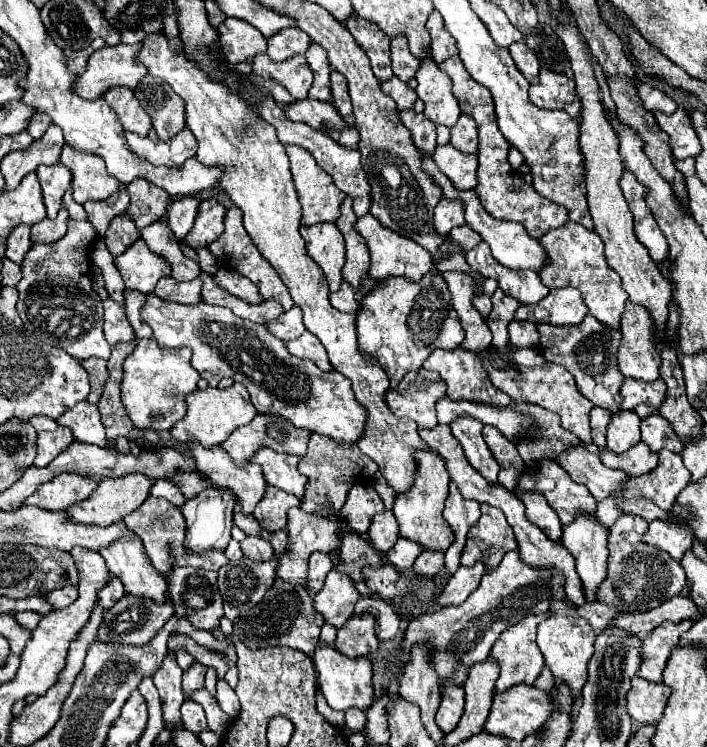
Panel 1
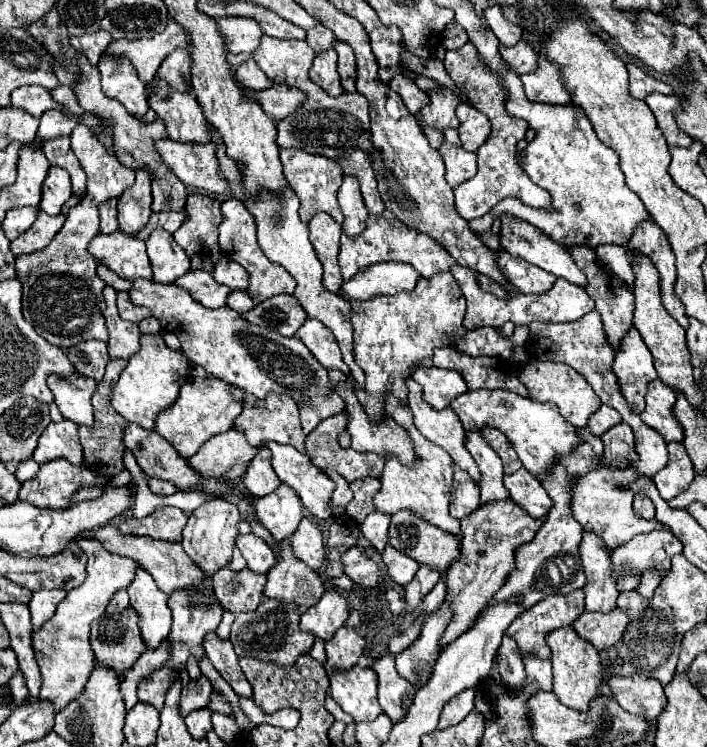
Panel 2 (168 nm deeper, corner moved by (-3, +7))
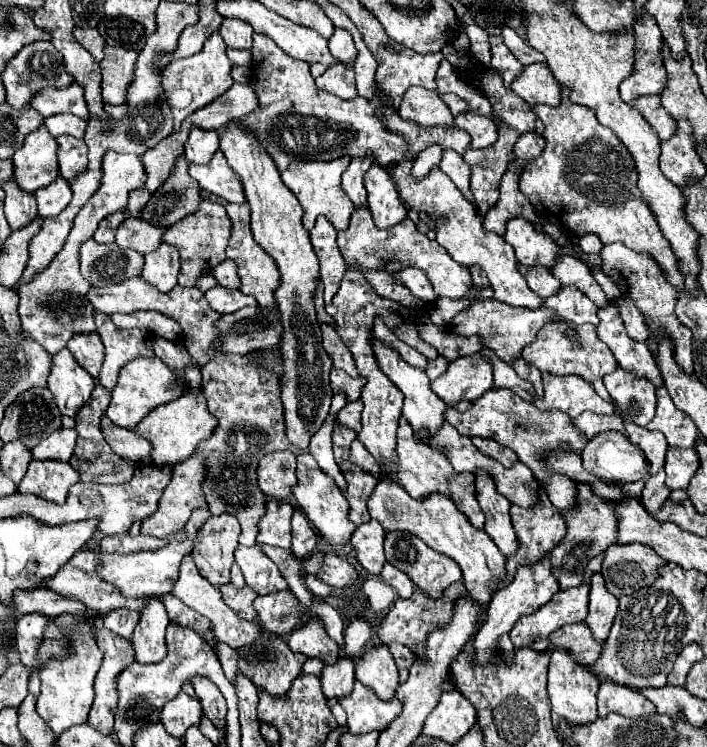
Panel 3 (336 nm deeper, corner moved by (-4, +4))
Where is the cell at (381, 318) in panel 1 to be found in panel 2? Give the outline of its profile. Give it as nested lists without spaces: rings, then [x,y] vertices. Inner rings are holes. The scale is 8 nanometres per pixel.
[[[439,272],[429,280],[419,278],[413,292],[399,292],[395,298],[371,298],[365,302],[351,300],[351,324],[355,330],[355,360],[365,370],[365,388],[355,386],[355,394],[359,402],[369,412],[371,420],[385,418],[385,392],[391,392],[401,402],[407,402],[407,384],[405,380],[411,376],[413,366],[425,358],[433,356],[435,346],[451,346],[455,340],[467,336],[467,328],[463,326],[465,318],[465,298],[463,292],[453,278],[451,272]]]

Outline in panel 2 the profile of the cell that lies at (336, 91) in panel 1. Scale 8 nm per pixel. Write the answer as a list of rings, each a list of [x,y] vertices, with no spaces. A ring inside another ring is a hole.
[[[337,42],[335,50],[339,54],[337,66],[339,66],[339,76],[341,76],[341,86],[345,92],[355,92],[355,54],[343,42]]]

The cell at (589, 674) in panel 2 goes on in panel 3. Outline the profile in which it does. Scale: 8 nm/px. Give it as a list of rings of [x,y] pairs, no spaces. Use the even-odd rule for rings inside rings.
[[[554,649],[550,667],[548,667],[548,697],[552,703],[552,721],[554,727],[560,725],[560,721],[566,721],[568,725],[586,725],[598,719],[596,713],[596,693],[598,693],[600,681],[590,675],[590,671],[570,657],[564,649]]]

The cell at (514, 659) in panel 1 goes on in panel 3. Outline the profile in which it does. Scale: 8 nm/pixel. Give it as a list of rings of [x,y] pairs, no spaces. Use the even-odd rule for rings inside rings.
[[[582,583],[580,587],[560,591],[544,607],[540,607],[536,613],[530,613],[530,615],[518,619],[518,623],[510,631],[510,639],[512,639],[514,647],[516,649],[530,647],[534,651],[548,651],[548,645],[550,645],[548,635],[552,631],[556,631],[568,623],[580,623],[586,619],[586,615],[588,615],[588,591],[590,591],[590,583]]]

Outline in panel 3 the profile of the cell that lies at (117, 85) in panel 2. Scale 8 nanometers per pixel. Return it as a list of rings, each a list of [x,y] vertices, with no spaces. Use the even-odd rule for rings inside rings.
[[[106,45],[104,59],[100,61],[102,71],[102,99],[110,105],[126,103],[126,89],[134,77],[134,63],[138,53]]]

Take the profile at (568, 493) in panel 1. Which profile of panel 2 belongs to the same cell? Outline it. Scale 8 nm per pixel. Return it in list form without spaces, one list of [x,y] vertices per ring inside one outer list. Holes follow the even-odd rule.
[[[635,468],[625,470],[591,470],[585,474],[575,476],[575,482],[571,484],[571,512],[575,520],[583,528],[595,530],[607,548],[617,548],[631,540],[635,534],[647,534],[655,528],[665,528],[657,520],[641,520],[633,514],[633,494],[627,490],[627,484],[633,482],[637,476]]]

